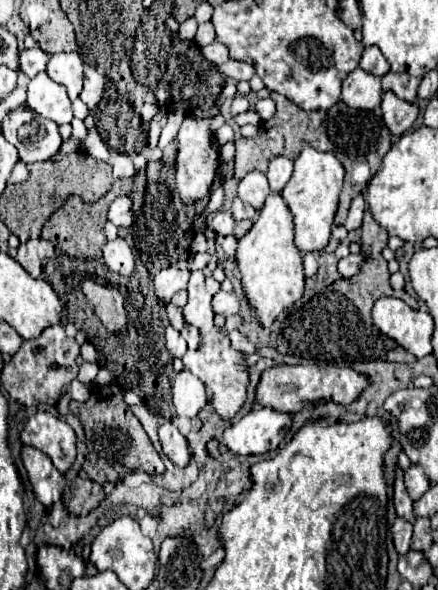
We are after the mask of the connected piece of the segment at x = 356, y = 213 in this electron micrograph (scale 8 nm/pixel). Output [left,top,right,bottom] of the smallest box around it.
[345,194,365,232]

